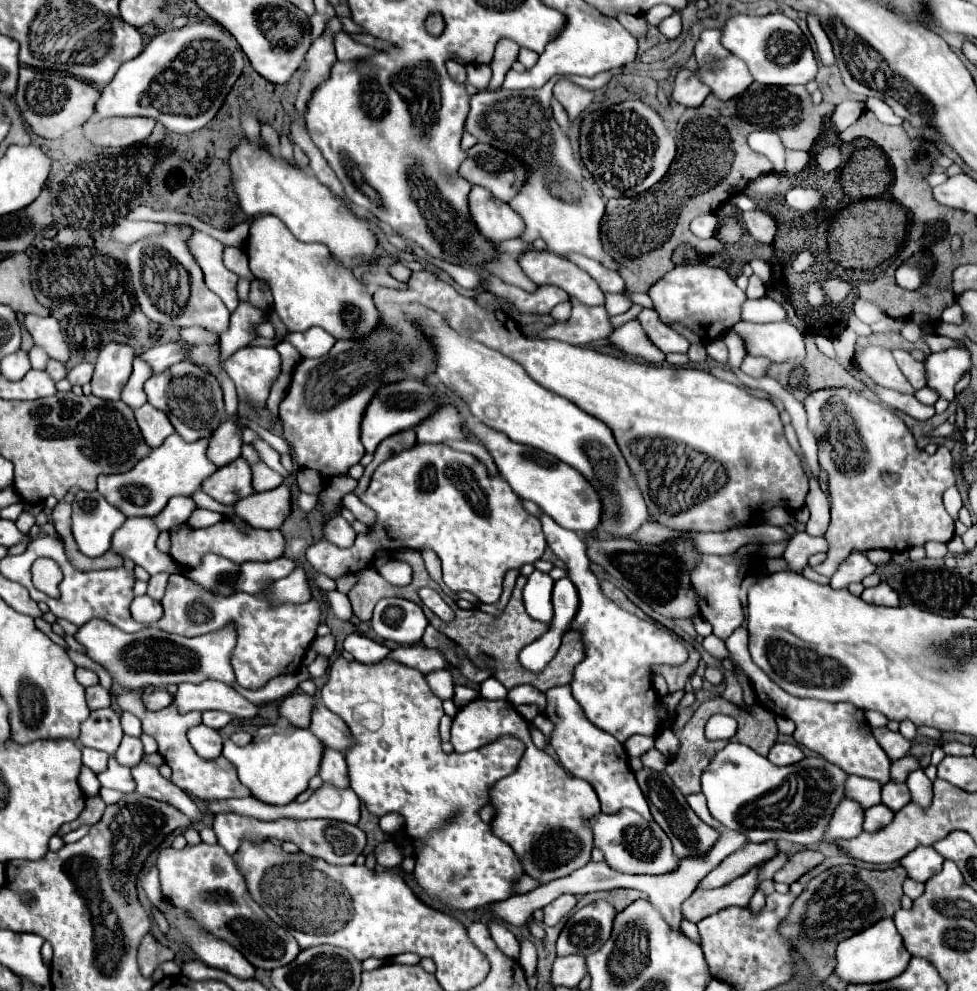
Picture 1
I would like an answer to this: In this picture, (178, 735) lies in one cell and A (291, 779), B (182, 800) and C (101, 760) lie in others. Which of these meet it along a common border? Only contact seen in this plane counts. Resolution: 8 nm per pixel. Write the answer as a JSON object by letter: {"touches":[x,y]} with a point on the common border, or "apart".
{"A":{"touches":[236,774]},"B":{"touches":[180,788]},"C":"apart"}

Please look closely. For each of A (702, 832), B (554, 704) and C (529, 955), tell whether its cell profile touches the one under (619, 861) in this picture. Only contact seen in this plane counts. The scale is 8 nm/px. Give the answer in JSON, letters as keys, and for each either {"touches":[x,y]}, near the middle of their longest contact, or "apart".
{"A":{"touches":[668,838]},"B":{"touches":[628,808]},"C":"apart"}

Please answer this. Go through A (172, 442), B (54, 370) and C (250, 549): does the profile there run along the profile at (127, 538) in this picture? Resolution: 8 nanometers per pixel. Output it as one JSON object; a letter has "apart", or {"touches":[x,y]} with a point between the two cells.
{"A":{"touches":[140,516]},"B":"apart","C":{"touches":[176,561]}}

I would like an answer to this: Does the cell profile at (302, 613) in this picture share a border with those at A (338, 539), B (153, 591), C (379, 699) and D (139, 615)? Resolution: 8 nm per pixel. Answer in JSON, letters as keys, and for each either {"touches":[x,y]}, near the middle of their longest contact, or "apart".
{"A":"apart","B":{"touches":[165,587]},"C":"apart","D":{"touches":[162,612]}}

